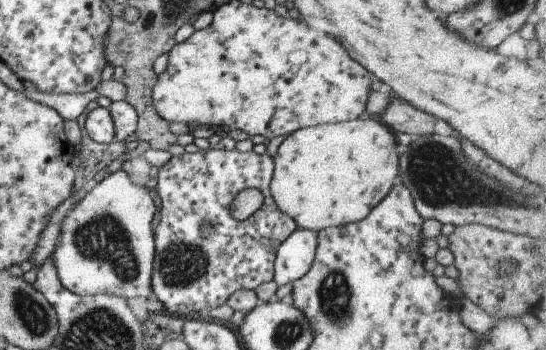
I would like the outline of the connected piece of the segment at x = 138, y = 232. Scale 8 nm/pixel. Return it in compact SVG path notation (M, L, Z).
M123 169L106 175L99 183L92 183L92 187L76 206L69 207L69 212L64 215L59 226L59 230L62 230L60 244L50 259L54 260L62 286L82 296L109 294L125 299L154 297L152 273L155 240L150 222L154 220L156 206L150 190L132 182Z

